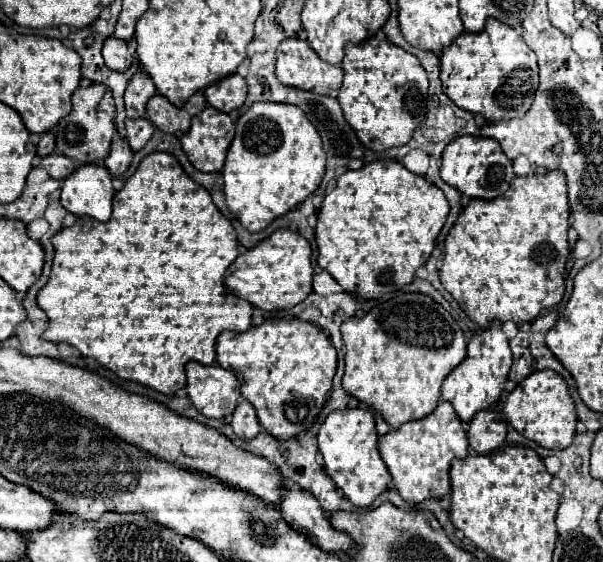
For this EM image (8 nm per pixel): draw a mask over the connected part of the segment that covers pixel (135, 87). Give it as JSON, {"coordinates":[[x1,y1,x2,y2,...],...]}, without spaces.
{"coordinates":[[139,69,131,81,127,83,127,89,125,89,125,111,127,111,127,117,129,119,137,119,141,115,145,115,145,105,149,101,149,97,153,97,157,93,151,77]]}

